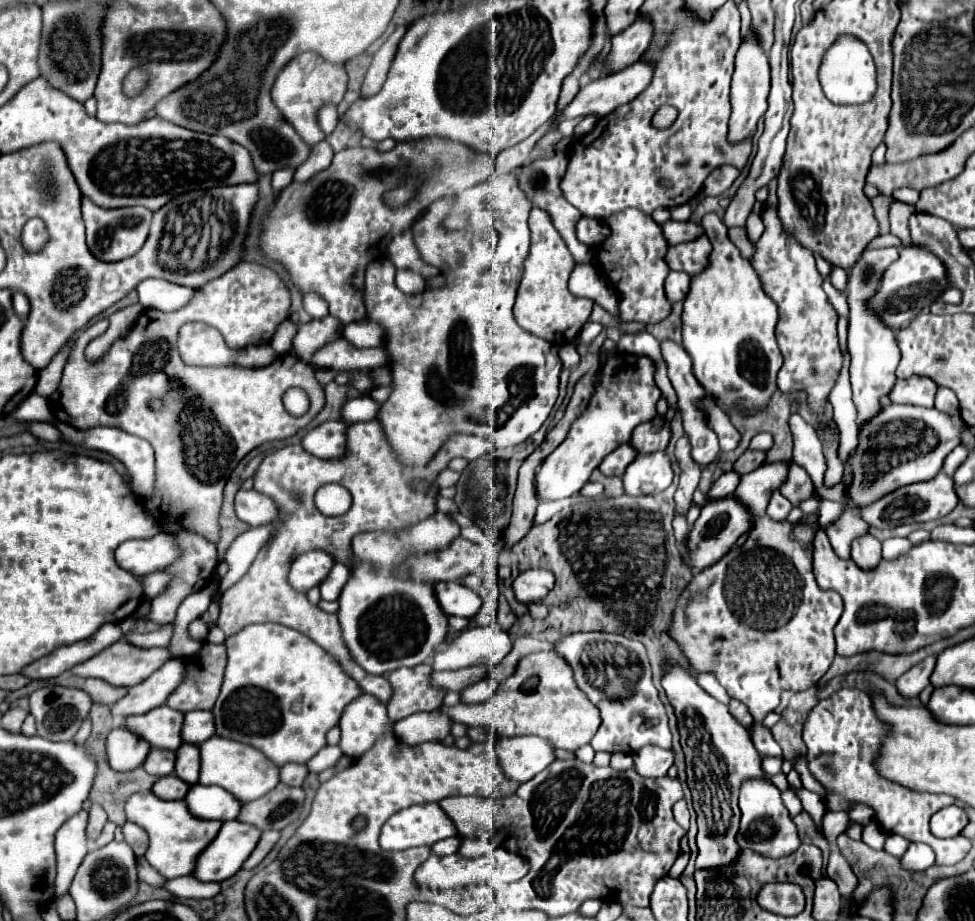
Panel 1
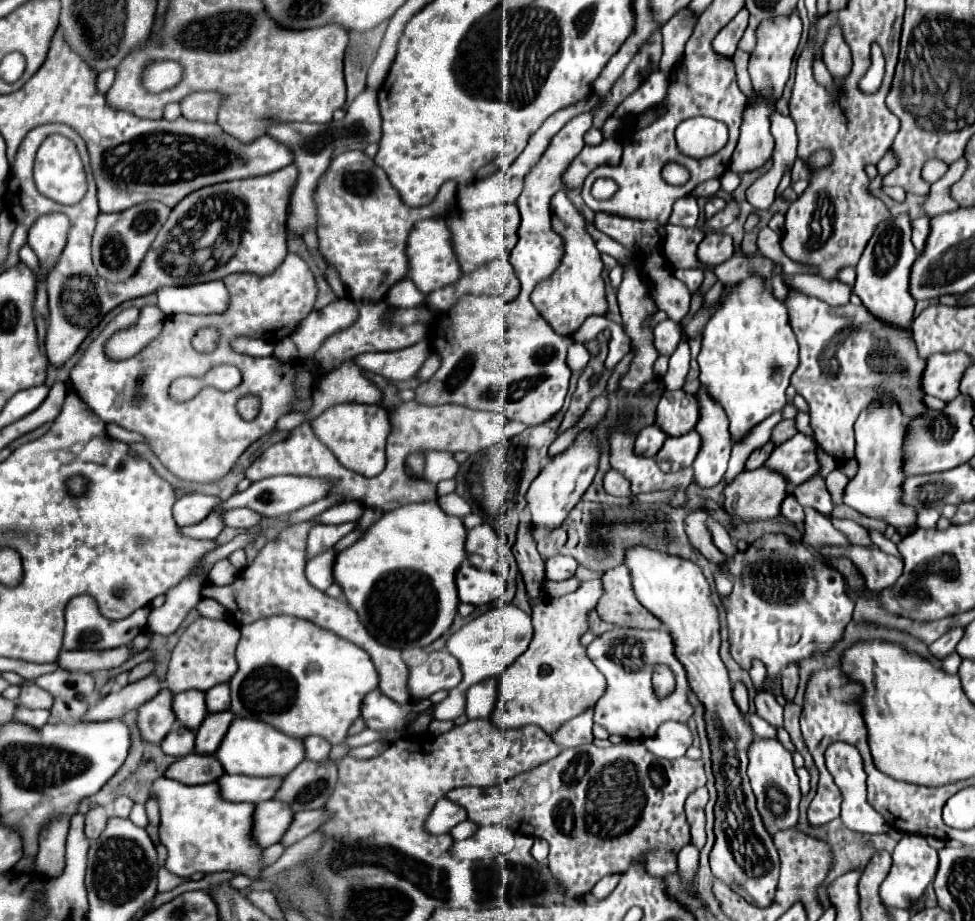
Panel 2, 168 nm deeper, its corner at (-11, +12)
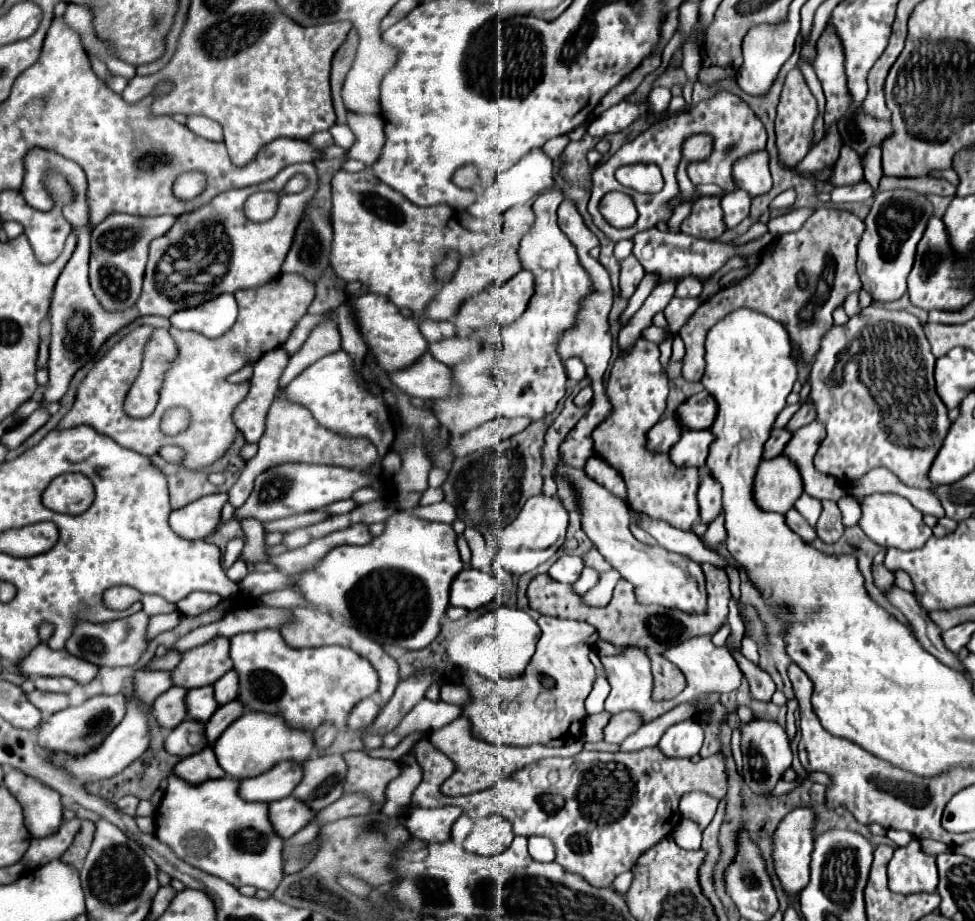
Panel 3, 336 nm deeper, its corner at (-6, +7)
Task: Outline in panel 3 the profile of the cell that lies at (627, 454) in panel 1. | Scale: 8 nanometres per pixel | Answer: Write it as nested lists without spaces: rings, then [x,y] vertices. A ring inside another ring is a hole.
[[[678,417],[662,419],[648,431],[648,449],[654,453],[668,453],[680,439],[684,425]]]

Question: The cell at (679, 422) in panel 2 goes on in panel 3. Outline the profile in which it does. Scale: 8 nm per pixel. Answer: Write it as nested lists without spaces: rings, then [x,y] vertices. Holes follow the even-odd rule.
[[[708,391],[692,395],[680,405],[678,415],[690,429],[708,429],[716,419],[716,399]]]

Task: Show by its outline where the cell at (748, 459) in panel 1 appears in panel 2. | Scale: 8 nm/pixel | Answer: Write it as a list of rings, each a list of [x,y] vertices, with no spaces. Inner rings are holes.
[[[783,420],[783,422],[779,422],[775,428],[773,428],[773,432],[771,432],[771,442],[775,444],[775,446],[779,446],[779,444],[783,444],[783,442],[787,442],[791,436],[795,436],[797,434],[797,428],[795,428],[795,420]]]

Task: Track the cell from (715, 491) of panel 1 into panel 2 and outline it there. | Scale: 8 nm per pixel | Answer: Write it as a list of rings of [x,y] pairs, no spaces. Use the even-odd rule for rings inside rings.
[[[767,442],[765,446],[761,446],[761,448],[757,448],[757,450],[753,450],[751,452],[751,456],[747,458],[747,462],[745,462],[745,470],[757,470],[757,468],[761,468],[763,466],[763,462],[767,460],[767,456],[773,452],[773,444],[771,442]]]

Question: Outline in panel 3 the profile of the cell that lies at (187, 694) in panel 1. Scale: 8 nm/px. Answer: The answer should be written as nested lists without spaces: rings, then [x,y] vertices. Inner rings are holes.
[[[216,637],[200,647],[194,647],[182,655],[180,665],[172,671],[174,686],[188,690],[216,683],[226,671],[232,669],[228,655],[230,639]]]

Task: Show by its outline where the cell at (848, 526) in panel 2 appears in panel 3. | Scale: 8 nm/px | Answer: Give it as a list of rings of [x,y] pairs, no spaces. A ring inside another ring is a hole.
[[[874,565],[872,567],[872,573],[874,573],[876,587],[886,595],[894,587],[894,573],[888,571],[884,565]]]

